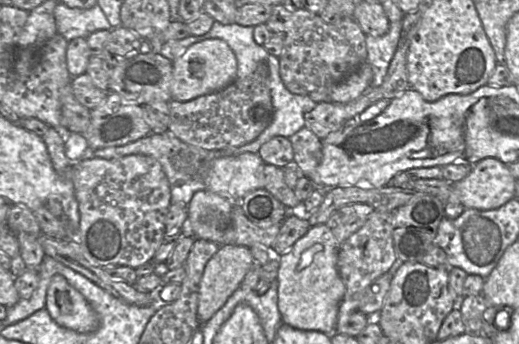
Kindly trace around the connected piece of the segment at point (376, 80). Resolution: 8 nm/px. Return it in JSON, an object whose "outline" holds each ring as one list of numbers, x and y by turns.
{"outline":[[397,21,391,23,389,31,383,36,366,36,367,62,373,70,371,86,378,87,383,82,397,50,401,31,402,21]]}

